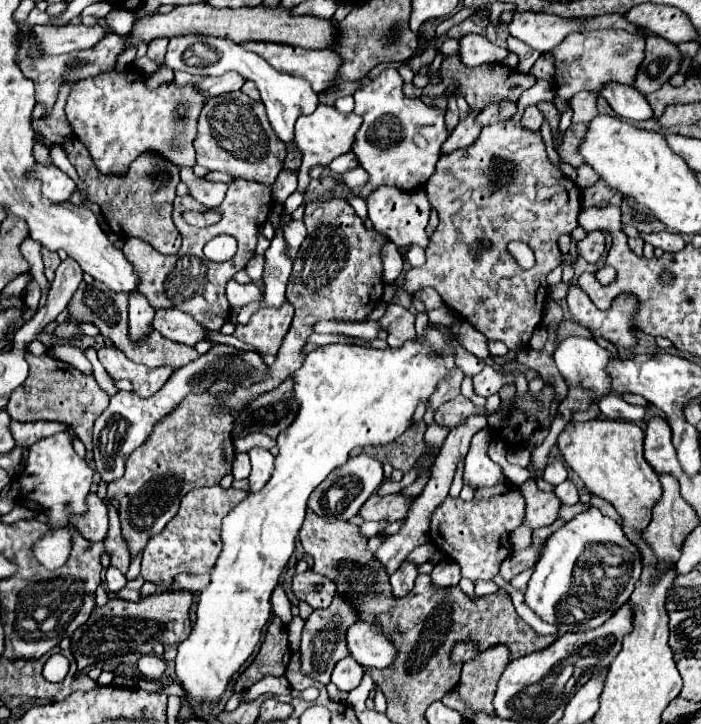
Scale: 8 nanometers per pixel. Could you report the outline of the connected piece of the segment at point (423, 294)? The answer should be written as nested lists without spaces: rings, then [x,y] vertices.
[[[422,289],[422,291],[416,291],[412,297],[418,299],[418,301],[422,301],[424,307],[426,307],[426,311],[432,311],[432,309],[442,307],[442,299],[438,297],[438,293],[434,293],[434,289]]]

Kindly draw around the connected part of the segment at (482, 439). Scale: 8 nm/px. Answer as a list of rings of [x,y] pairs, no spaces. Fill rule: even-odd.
[[[488,427],[480,429],[472,437],[472,445],[470,445],[470,451],[466,455],[464,473],[462,473],[464,483],[470,485],[472,489],[498,485],[500,481],[508,483],[508,477],[504,475],[502,467],[488,457],[488,449],[486,447],[488,447],[490,439],[492,439],[492,429],[488,429]]]

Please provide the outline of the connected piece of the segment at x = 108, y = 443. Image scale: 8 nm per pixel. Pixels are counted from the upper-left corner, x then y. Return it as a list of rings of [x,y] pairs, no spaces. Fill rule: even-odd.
[[[216,343],[216,345],[212,345],[212,349],[208,353],[202,353],[198,359],[194,359],[188,365],[176,369],[170,375],[170,379],[162,385],[162,389],[156,395],[148,397],[148,399],[140,399],[140,397],[136,397],[128,391],[118,391],[116,395],[112,395],[110,405],[96,419],[94,431],[92,431],[92,439],[94,439],[92,453],[94,453],[94,463],[96,463],[96,469],[98,469],[100,477],[104,481],[114,481],[114,479],[122,477],[126,457],[150,437],[156,423],[162,421],[164,415],[170,415],[188,397],[188,393],[200,395],[200,393],[208,391],[218,379],[228,379],[228,377],[238,381],[238,385],[242,385],[242,387],[250,387],[252,383],[266,381],[268,365],[262,361],[260,353],[256,353],[256,351],[238,351],[232,345]],[[250,357],[254,357],[254,363],[252,363]],[[122,417],[128,423],[126,431],[122,431],[122,425],[120,425]]]

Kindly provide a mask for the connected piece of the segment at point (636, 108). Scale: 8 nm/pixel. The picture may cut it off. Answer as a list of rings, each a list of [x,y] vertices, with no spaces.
[[[608,83],[608,85],[604,85],[600,89],[600,95],[624,119],[644,121],[644,119],[650,119],[652,117],[652,109],[646,103],[644,95],[636,87],[632,87],[632,85]]]

